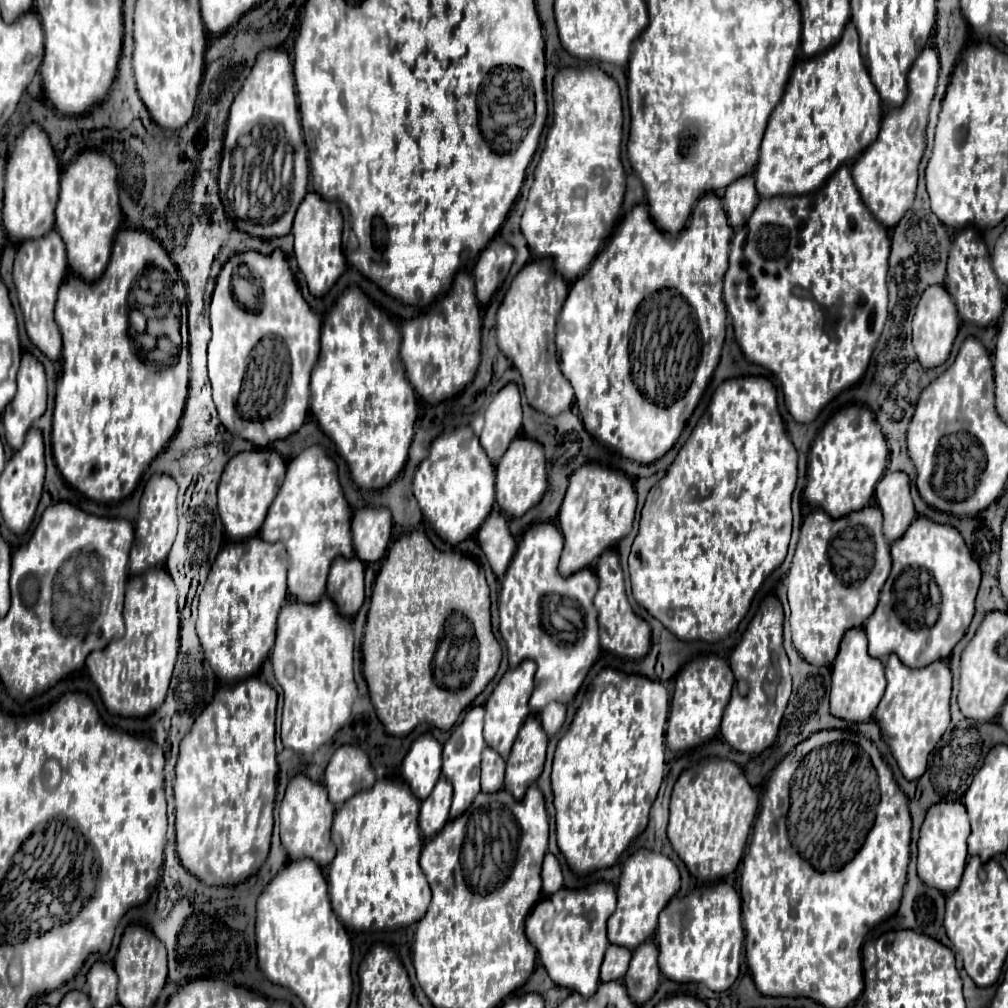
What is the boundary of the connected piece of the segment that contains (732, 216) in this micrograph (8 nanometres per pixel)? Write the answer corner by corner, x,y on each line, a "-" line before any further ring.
752,173
736,179
732,185
726,187
724,195
724,209
728,213
728,221
734,229
742,227
748,217
752,215
752,209
758,205
758,193
756,193
756,181

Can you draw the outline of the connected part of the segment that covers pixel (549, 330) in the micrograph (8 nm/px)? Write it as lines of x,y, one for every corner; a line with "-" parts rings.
534,259
518,271
496,313
496,335
500,351
522,373
528,403
534,409
548,413
550,417
560,415
564,409
572,409
574,405
572,385
558,367
556,347
554,347
556,319
566,295
568,295
568,283
564,281
564,277
556,273
554,261

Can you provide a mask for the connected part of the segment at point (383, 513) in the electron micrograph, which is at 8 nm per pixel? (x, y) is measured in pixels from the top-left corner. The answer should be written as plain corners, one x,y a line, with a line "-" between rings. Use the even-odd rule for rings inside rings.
386,507
360,509
352,517
354,553
362,561
378,561
384,557
392,533
392,515

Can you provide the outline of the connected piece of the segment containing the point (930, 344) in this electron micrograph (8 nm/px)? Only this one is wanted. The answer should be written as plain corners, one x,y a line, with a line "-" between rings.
930,285
922,293
922,297
920,297
918,305
916,305
916,311
914,311
914,319
912,319
912,343
914,343
914,351
918,355
920,365
926,367
926,369
942,365
950,355
956,333
958,333
956,303
952,301
946,287

